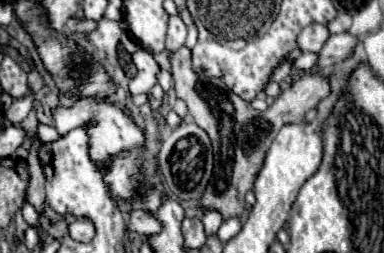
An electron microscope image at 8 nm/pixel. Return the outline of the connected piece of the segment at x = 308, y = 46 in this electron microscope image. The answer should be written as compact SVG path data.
M312 23L308 27L302 29L302 33L298 35L298 47L302 51L314 51L318 53L320 47L324 47L324 43L328 41L330 37L330 31L326 25L320 25L320 23Z

